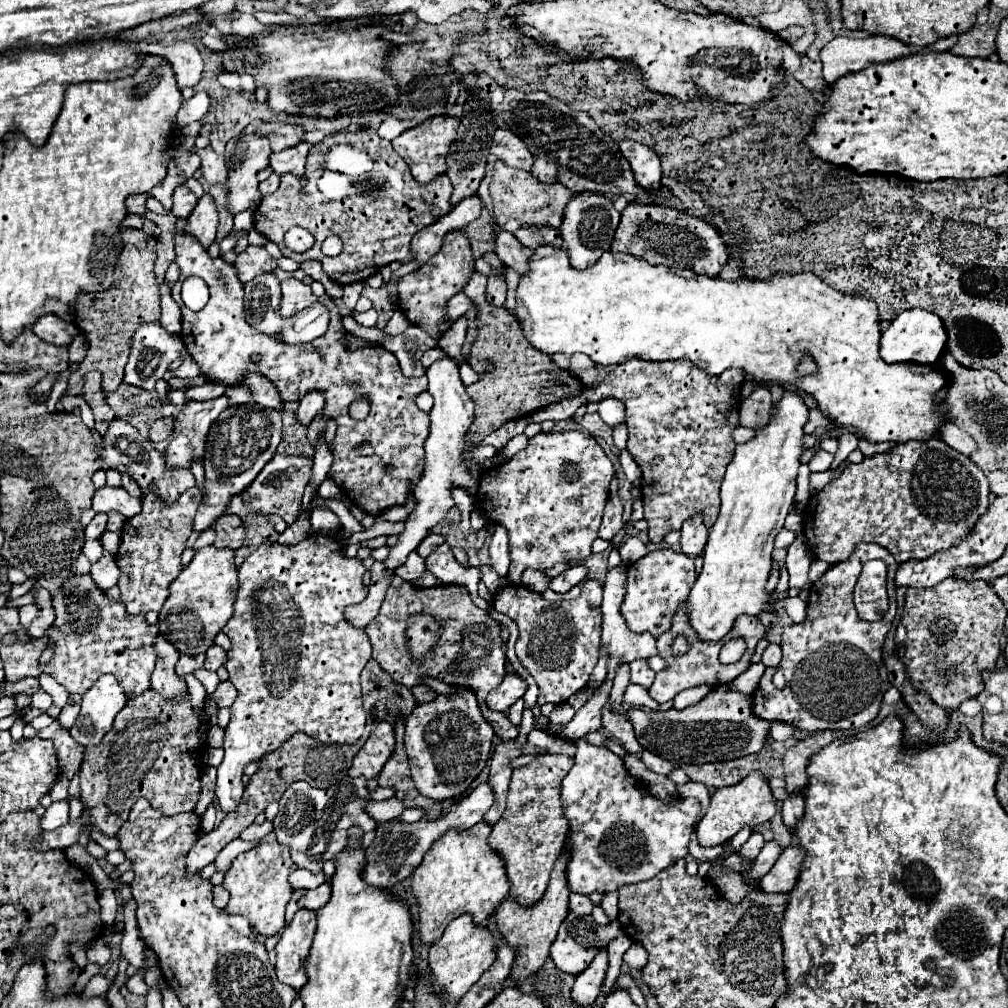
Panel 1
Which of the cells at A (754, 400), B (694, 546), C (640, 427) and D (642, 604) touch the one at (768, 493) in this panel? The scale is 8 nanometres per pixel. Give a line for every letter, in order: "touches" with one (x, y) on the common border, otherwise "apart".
A: touches (769, 419)
B: touches (706, 541)
C: touches (720, 486)
D: touches (691, 588)

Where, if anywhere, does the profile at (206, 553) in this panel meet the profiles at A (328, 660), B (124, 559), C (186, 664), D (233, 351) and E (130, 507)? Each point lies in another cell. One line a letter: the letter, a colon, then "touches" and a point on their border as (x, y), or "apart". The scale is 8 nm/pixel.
A: touches (235, 600)
B: touches (169, 588)
C: touches (192, 654)
D: apart
E: apart

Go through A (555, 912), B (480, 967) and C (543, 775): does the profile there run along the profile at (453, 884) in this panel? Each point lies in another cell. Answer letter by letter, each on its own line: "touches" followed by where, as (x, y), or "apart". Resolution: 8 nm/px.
A: touches (499, 904)
B: touches (456, 918)
C: touches (502, 860)

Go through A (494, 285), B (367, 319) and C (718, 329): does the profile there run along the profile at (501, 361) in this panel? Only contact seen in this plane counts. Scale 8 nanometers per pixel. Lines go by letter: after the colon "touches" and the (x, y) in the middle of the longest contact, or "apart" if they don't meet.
A: touches (486, 299)
B: apart
C: touches (528, 340)

